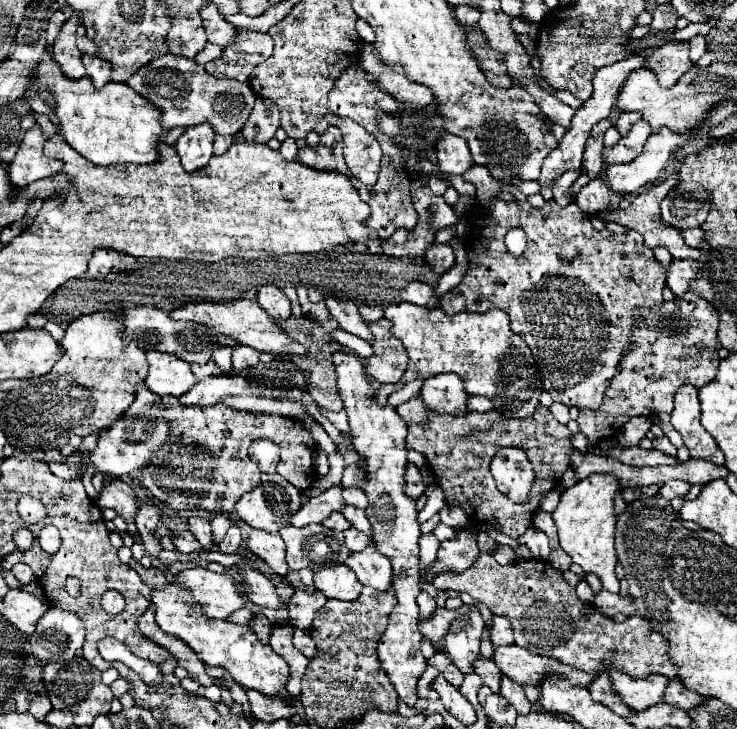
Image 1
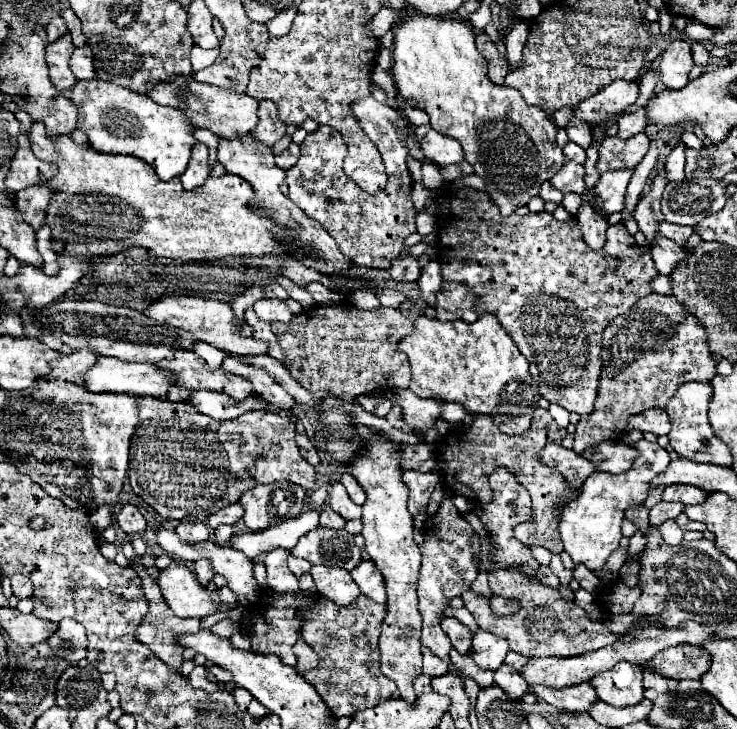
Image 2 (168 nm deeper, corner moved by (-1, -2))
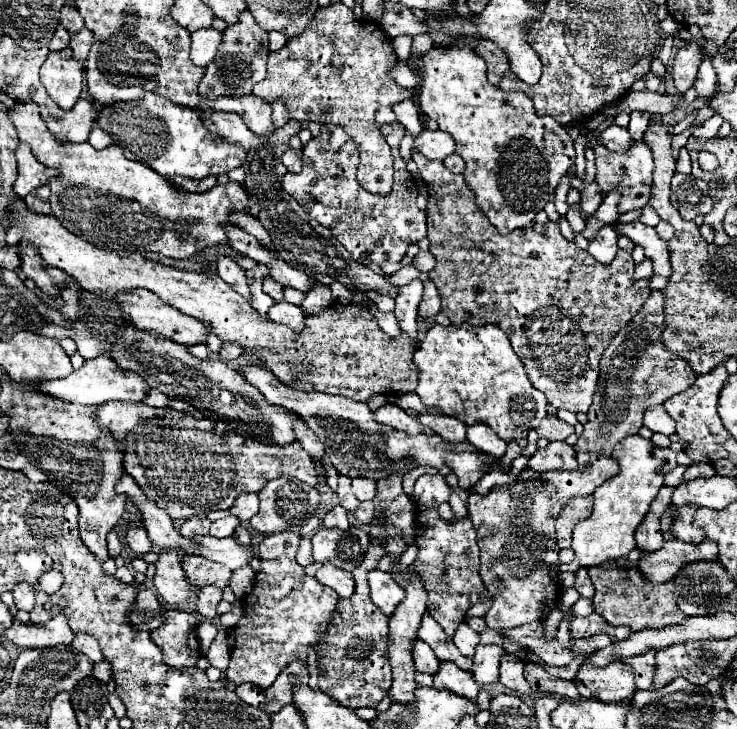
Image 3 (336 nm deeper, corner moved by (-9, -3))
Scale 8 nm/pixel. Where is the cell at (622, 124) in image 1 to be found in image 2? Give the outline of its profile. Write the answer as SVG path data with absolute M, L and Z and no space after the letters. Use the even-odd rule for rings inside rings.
M637 108L637 110L631 112L631 114L619 116L617 124L619 124L619 134L617 134L617 136L619 136L619 138L631 138L631 136L643 132L643 128L645 128L645 124L647 124L647 114L645 114L643 108Z

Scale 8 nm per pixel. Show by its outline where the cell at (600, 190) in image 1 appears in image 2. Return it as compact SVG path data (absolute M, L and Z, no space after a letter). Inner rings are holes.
M583 202L581 210L579 210L579 216L577 216L577 222L579 222L579 228L581 228L585 244L591 250L601 250L605 246L605 230L609 226L607 218L601 216L593 208L591 202Z

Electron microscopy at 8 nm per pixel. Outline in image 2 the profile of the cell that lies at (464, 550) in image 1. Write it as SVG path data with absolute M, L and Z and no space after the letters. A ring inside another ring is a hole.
M447 498L439 504L439 510L435 516L429 516L427 524L423 526L423 544L419 544L419 550L423 554L421 564L421 576L417 584L417 596L419 596L419 612L423 616L423 636L421 644L427 646L435 656L449 662L449 650L451 642L441 630L443 612L449 606L449 602L455 596L461 596L465 590L469 590L471 582L477 578L477 568L473 566L473 552L469 538L473 534L473 528L455 508L453 500Z

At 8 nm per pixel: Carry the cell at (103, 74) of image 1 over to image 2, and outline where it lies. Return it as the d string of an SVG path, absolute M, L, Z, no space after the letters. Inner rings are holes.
M81 46L75 48L71 54L71 62L69 62L73 74L77 80L89 80L95 78L95 68L93 68L93 54L89 46Z

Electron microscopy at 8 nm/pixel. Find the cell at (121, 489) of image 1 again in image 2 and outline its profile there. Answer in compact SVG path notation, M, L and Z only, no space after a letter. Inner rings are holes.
M123 504L121 512L117 514L117 524L129 536L143 534L145 532L145 526L147 526L147 522L141 516L141 512L135 506L131 506L131 504Z

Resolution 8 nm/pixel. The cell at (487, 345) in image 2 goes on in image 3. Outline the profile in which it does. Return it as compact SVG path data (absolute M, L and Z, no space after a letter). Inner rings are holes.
M433 325L413 355L419 369L415 393L429 407L439 407L445 415L457 417L465 425L487 423L503 441L527 445L527 433L547 415L547 399L535 389L515 355L507 335L497 325Z

